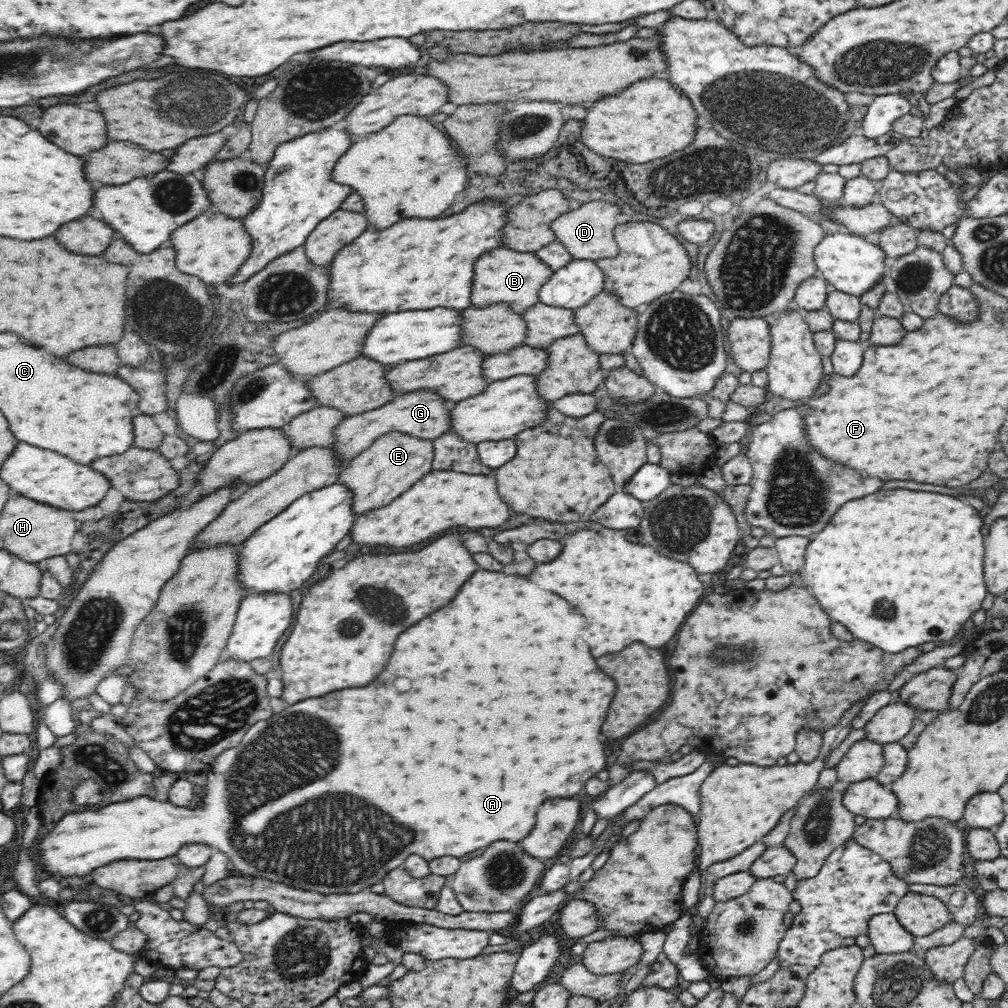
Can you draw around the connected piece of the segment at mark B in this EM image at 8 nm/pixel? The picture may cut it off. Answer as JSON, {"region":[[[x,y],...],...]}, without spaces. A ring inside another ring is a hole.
{"region":[[[498,248],[482,256],[476,264],[474,288],[472,288],[472,305],[480,308],[510,303],[511,307],[520,313],[525,313],[530,307],[542,303],[540,289],[552,277],[555,271],[534,252],[518,252],[511,248]]]}

